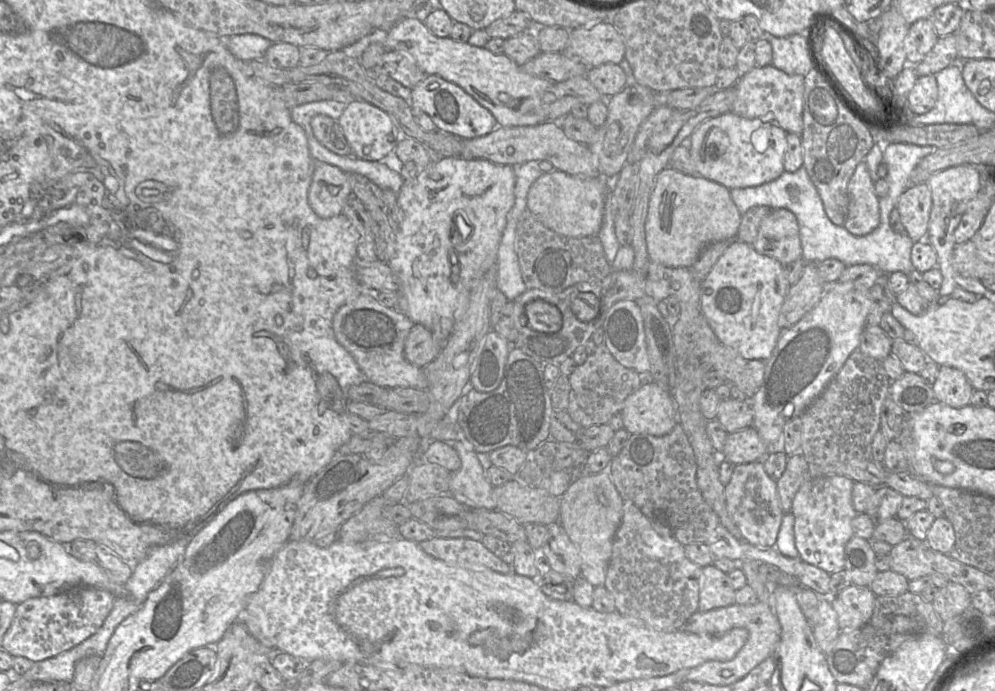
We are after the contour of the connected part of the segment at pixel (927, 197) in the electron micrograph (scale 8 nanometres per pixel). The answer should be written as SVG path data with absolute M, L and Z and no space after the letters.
M926 182L909 186L898 200L896 208L905 233L914 243L927 237L931 206L931 191Z

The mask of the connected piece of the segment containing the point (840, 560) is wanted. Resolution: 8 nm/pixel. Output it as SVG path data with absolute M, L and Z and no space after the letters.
M843 475L808 478L794 496L794 539L800 559L829 574L844 569L846 543L854 536L852 520L858 514L852 504L854 481Z

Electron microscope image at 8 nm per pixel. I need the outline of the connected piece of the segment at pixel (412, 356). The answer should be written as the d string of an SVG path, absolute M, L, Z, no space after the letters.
M416 324L405 341L404 355L412 365L424 368L436 359L443 346L436 341L430 330L421 324Z

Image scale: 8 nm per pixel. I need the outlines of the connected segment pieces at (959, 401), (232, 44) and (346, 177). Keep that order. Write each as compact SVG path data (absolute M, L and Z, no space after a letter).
M940 366L932 389L937 402L952 408L970 405L970 399L974 392L964 373L949 366Z
M236 34L219 37L229 52L241 61L262 59L272 42L258 34Z
M315 162L308 191L308 203L315 214L325 219L342 214L351 194L351 175L348 172L327 163Z

